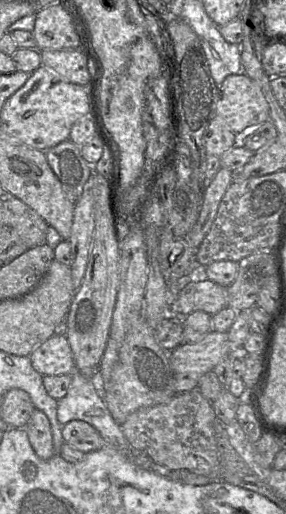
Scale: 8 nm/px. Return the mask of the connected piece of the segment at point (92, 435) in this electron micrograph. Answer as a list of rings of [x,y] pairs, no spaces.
[[[72,420],[62,426],[62,436],[66,444],[83,453],[97,451],[106,445],[100,433],[81,420]]]

